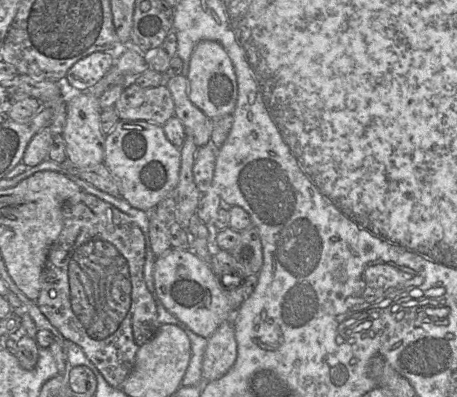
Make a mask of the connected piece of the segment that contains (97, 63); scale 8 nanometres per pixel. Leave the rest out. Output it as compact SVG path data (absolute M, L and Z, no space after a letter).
M94 52L77 61L68 70L66 80L73 91L86 91L105 76L114 62L108 52Z

